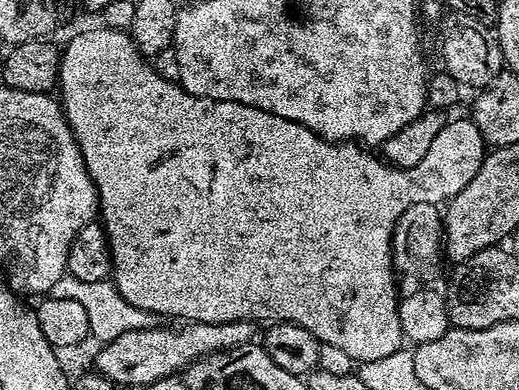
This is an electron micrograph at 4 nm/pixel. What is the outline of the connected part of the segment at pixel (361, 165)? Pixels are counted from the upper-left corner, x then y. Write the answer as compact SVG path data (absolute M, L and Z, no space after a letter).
M105 27L97 28L98 29L86 29L83 33L76 34L75 37L67 43L66 49L64 45L58 62L57 88L59 90L62 89L62 97L60 96L61 107L63 111L66 112L70 130L73 131L74 138L78 141L82 158L86 164L86 170L98 192L100 224L102 228L106 230L106 243L110 247L112 280L114 286L120 291L120 295L124 295L124 299L128 299L128 303L132 303L132 307L140 307L144 311L157 315L159 318L179 317L179 322L182 323L193 323L196 321L200 323L228 323L229 321L277 323L287 321L293 325L304 327L304 331L311 333L319 343L332 344L335 347L340 347L345 354L351 357L354 363L365 363L367 361L375 361L376 359L384 359L384 355L392 355L398 349L403 348L404 338L402 336L402 328L400 327L400 315L398 314L400 292L398 293L397 287L394 286L394 277L396 278L396 270L394 268L394 228L400 219L400 215L404 215L404 211L408 211L408 207L412 207L416 203L432 203L433 205L441 206L444 199L455 197L455 195L470 182L471 170L473 170L476 165L475 159L485 157L488 152L487 143L485 139L483 139L481 131L478 130L476 122L472 119L466 119L466 121L447 120L446 126L440 131L440 135L436 135L436 139L432 142L432 147L428 150L428 155L424 155L424 159L420 159L420 163L416 163L416 167L412 167L411 169L399 169L397 165L391 165L389 161L383 159L377 152L371 151L361 144L351 143L349 141L325 141L312 131L308 131L308 127L304 127L295 121L284 119L280 115L272 115L268 111L260 111L259 109L254 110L244 103L236 103L235 101L209 101L203 97L192 95L188 90L171 80L171 78L162 76L161 73L154 68L153 64L151 64L143 54L139 53L134 45L134 40L130 38L129 32L120 29L107 29Z

